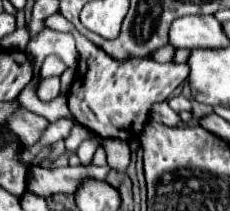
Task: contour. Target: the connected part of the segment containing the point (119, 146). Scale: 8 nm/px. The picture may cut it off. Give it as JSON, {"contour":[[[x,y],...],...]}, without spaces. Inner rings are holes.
{"contour":[[[104,140],[104,150],[108,154],[108,166],[112,170],[126,170],[130,162],[130,146],[124,140]]]}

